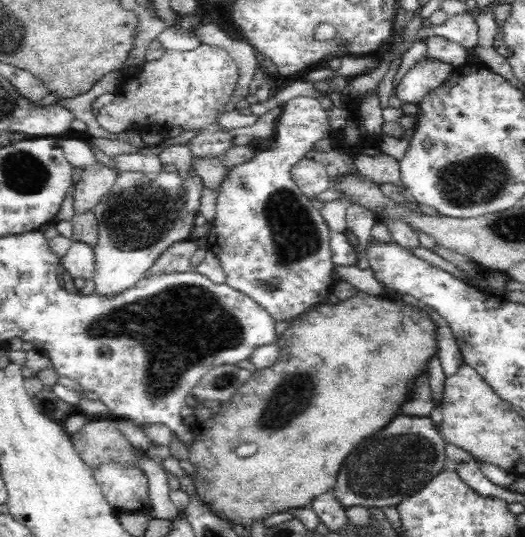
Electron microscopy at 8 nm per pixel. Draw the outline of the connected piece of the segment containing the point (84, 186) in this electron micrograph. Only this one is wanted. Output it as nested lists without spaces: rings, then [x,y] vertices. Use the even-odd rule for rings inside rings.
[[[93,163],[93,165],[83,170],[82,176],[73,186],[73,209],[76,214],[91,211],[101,201],[115,183],[117,171],[103,163]]]

